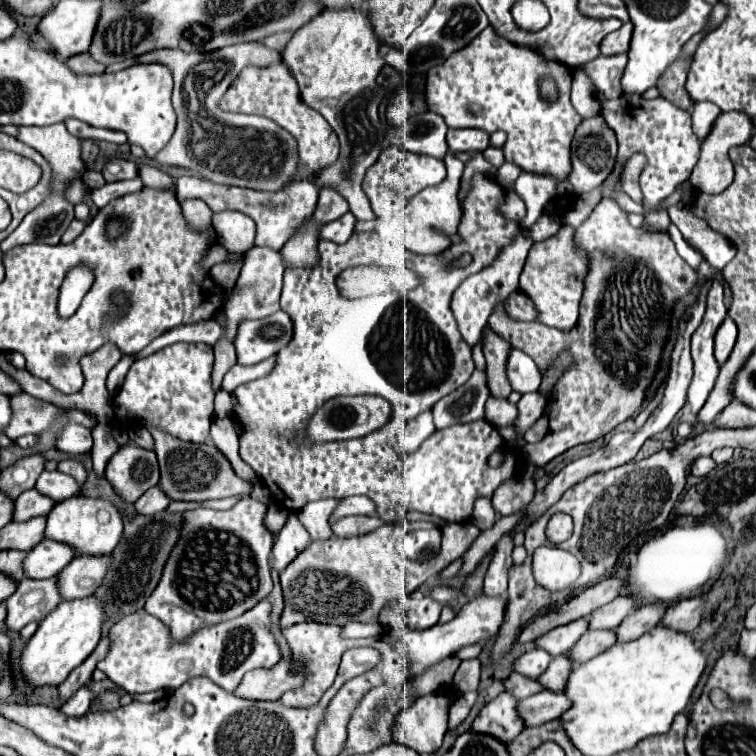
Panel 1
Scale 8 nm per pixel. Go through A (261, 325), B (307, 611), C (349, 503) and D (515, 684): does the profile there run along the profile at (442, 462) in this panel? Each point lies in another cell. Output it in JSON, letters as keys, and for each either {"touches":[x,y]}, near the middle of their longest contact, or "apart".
{"A":{"touches":[293,329]},"B":{"touches":[458,522]},"C":{"touches":[363,495]},"D":"apart"}

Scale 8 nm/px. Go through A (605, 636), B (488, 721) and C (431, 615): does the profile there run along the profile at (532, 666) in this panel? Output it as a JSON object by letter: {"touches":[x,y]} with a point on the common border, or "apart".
{"A":"apart","B":"apart","C":"apart"}

